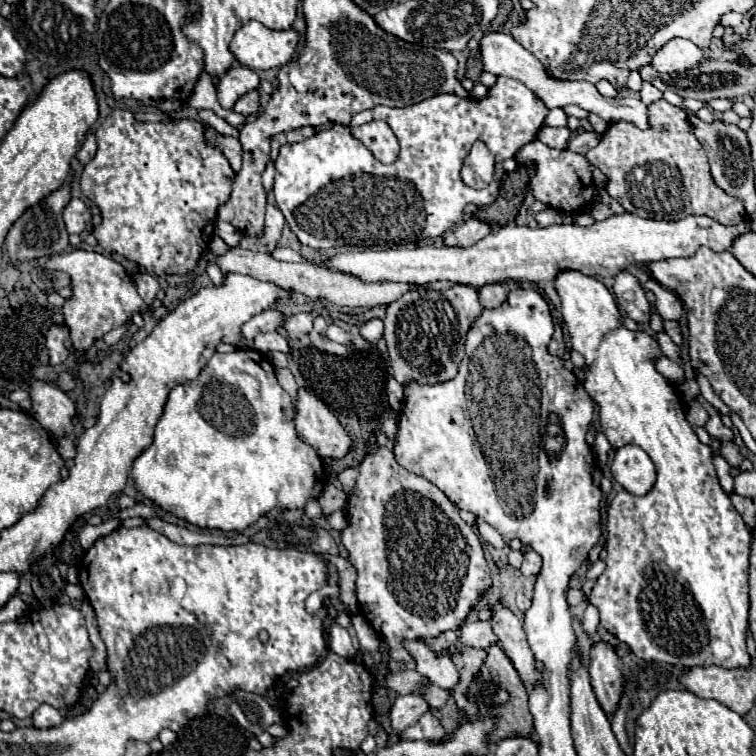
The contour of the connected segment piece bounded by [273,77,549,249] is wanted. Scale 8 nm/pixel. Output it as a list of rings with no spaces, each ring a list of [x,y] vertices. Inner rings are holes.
[[[499,77],[495,87],[489,89],[487,97],[481,101],[465,101],[453,95],[429,97],[429,101],[421,101],[411,107],[391,109],[383,105],[375,105],[373,109],[357,113],[357,125],[369,123],[373,119],[387,121],[393,129],[401,151],[393,165],[383,165],[373,157],[369,149],[359,149],[359,139],[351,135],[351,129],[345,125],[335,123],[329,131],[319,131],[313,137],[287,143],[279,149],[279,157],[275,161],[275,201],[281,209],[283,217],[287,219],[291,231],[299,237],[303,245],[321,249],[321,247],[373,247],[373,245],[397,245],[397,243],[415,243],[425,237],[441,237],[445,231],[453,229],[455,225],[463,223],[463,209],[467,203],[489,205],[495,201],[499,193],[499,181],[503,177],[501,163],[515,155],[525,143],[537,139],[537,131],[543,125],[543,119],[549,111],[533,91],[529,91],[519,81],[509,77]],[[481,139],[495,157],[495,175],[489,187],[485,189],[471,189],[463,183],[459,169],[471,149],[471,145]]]

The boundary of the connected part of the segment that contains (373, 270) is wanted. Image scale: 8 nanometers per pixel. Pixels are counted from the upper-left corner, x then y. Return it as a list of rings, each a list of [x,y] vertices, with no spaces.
[[[625,213],[625,215],[613,215],[605,221],[593,223],[591,227],[579,227],[579,225],[551,225],[551,227],[519,227],[519,225],[505,225],[497,231],[491,231],[487,237],[483,237],[477,245],[469,249],[461,247],[415,247],[415,249],[381,249],[381,251],[349,251],[349,253],[337,253],[329,259],[329,269],[337,269],[343,273],[351,273],[355,277],[361,277],[363,281],[399,281],[399,283],[417,283],[427,285],[435,281],[453,281],[461,285],[473,285],[483,287],[485,283],[497,283],[507,277],[511,279],[525,279],[531,283],[537,281],[555,281],[555,277],[561,271],[579,271],[589,277],[615,277],[617,273],[625,271],[629,265],[637,263],[651,263],[659,259],[673,259],[673,257],[691,257],[701,245],[707,245],[713,251],[727,251],[733,241],[751,231],[749,221],[741,221],[739,225],[721,225],[711,217],[705,215],[689,215],[679,221],[655,221],[655,219],[641,219],[637,215]]]

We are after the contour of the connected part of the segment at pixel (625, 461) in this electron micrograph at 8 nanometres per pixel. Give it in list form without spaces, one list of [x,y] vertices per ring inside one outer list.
[[[625,445],[615,451],[611,473],[613,479],[617,477],[617,483],[637,495],[645,495],[655,481],[655,465],[651,457],[637,445]]]

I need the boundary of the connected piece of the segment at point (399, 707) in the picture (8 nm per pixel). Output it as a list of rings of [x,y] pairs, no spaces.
[[[411,693],[405,697],[397,697],[395,705],[389,711],[389,721],[391,721],[393,733],[387,737],[387,745],[397,743],[399,741],[397,733],[403,733],[407,727],[417,723],[417,719],[427,711],[429,711],[429,705],[421,695]]]

